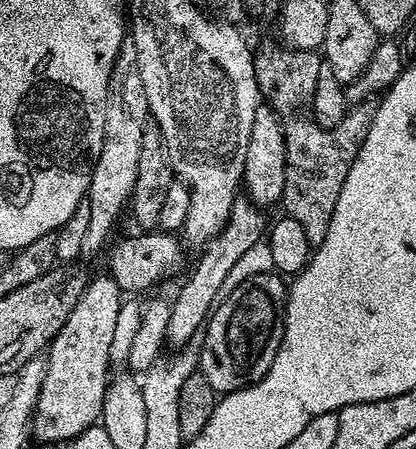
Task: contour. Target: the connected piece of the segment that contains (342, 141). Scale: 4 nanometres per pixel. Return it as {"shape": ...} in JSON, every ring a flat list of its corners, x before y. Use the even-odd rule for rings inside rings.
{"shape":[[289,121,285,124,285,181,281,200,288,216,307,230,307,242,316,246,327,238,327,226,331,226,331,214,335,214,335,202,339,202,339,190,343,190,343,182,347,182,347,174,359,150,357,136,333,136,332,128,321,128,312,122,291,124]]}

